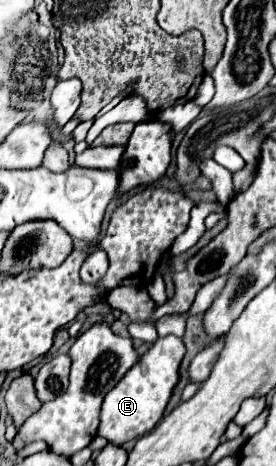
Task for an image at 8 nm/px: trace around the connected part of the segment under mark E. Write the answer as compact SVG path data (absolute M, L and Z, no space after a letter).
M177 336L157 338L151 344L151 348L139 358L139 362L133 368L129 368L129 374L125 374L119 380L119 384L115 384L115 388L105 396L97 434L113 444L125 444L133 438L151 432L161 420L173 396L173 388L179 382L179 366L183 356L185 356L185 344L181 338Z

